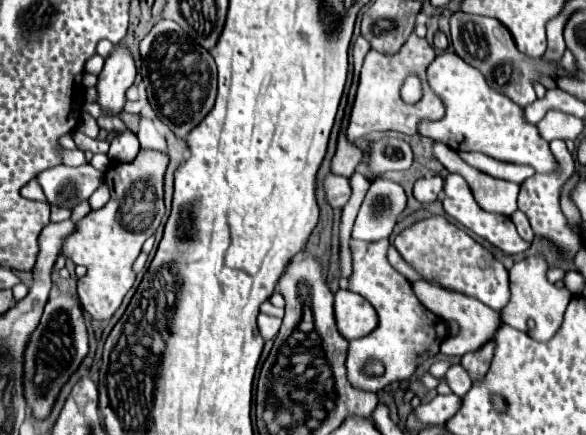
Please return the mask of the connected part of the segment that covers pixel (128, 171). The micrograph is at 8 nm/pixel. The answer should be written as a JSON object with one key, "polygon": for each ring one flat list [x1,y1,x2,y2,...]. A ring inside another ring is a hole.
{"polygon":[[140,149,138,157,128,165,114,163,108,173,104,173,104,181,112,193,110,201,100,211,90,211,80,219,74,235,64,239,60,255,88,269,88,273,78,279,78,295,82,307,92,315,92,319,110,319,134,285,136,275,132,273,132,265,140,255,142,243,156,233,164,217,162,195,166,165,168,155,154,149]]}

